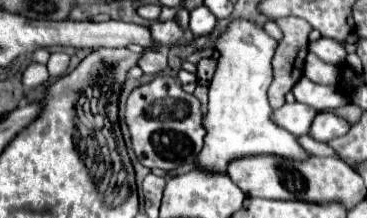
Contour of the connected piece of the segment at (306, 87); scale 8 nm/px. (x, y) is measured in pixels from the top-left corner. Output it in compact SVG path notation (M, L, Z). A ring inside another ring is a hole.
M302 77L298 81L298 85L294 85L292 89L294 97L298 103L310 105L314 109L330 109L330 107L340 107L344 103L350 103L350 99L346 99L342 93L338 93L336 87L326 87L326 85L318 85L314 81L310 81L308 77Z

